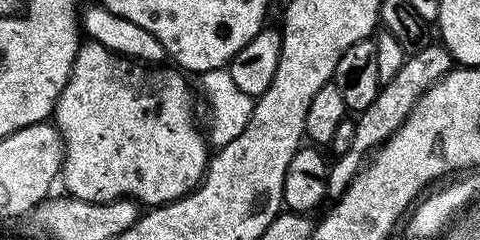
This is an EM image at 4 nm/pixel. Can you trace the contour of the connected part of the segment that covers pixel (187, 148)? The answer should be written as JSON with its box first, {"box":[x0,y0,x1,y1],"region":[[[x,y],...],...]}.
{"box":[52,40,208,208],"region":[[[89,40],[83,41],[79,45],[72,72],[64,84],[64,88],[58,93],[58,100],[54,104],[52,122],[58,129],[58,134],[62,138],[62,167],[60,182],[66,185],[65,193],[72,198],[79,198],[85,202],[114,202],[118,199],[133,199],[134,202],[146,208],[156,206],[167,206],[169,202],[174,202],[177,198],[183,198],[186,194],[191,194],[198,183],[202,181],[208,165],[207,135],[200,129],[198,131],[198,118],[194,115],[194,94],[190,91],[190,86],[186,83],[187,75],[177,69],[169,68],[162,64],[143,64],[128,58],[123,58],[121,54],[114,54],[108,48],[104,48],[98,42]]]}

